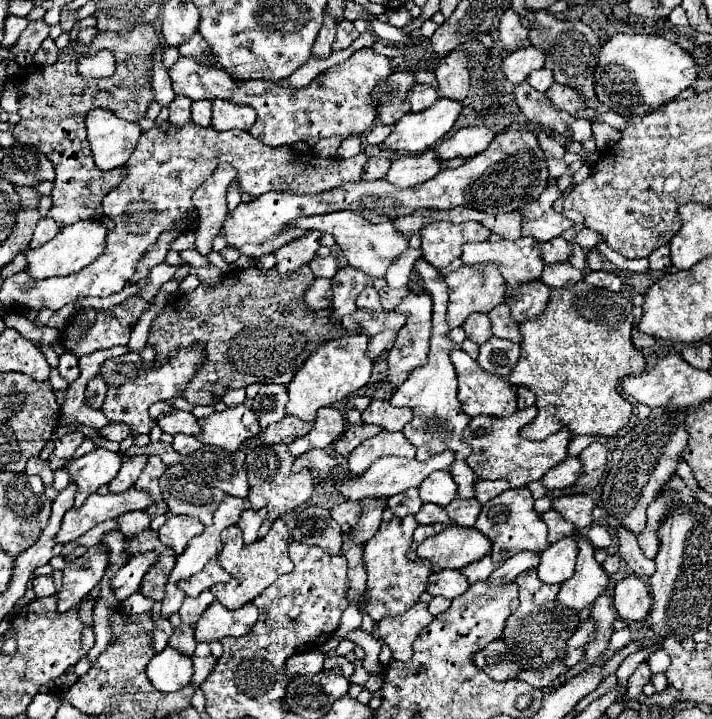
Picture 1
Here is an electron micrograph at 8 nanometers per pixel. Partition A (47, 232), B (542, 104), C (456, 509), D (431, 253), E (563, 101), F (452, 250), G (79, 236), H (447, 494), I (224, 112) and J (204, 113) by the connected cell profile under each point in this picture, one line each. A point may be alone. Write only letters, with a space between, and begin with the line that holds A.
A
B
C
D F
E
G
H
I
J

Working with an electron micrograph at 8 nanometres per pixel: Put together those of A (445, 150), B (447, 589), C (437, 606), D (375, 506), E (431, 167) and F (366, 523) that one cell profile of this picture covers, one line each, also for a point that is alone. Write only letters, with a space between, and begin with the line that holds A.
A
B
C
D F
E

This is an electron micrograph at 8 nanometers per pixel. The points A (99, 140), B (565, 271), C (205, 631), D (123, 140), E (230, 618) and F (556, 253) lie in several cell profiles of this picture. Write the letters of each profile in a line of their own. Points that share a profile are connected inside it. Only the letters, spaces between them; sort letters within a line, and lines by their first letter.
A D
B
C E
F

